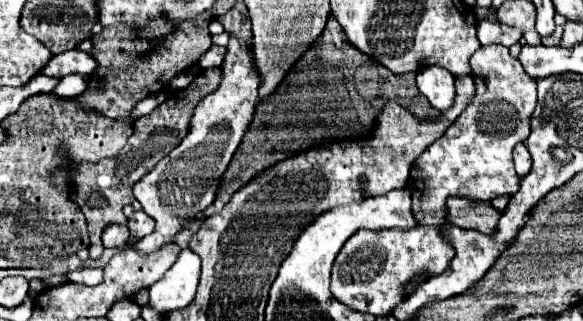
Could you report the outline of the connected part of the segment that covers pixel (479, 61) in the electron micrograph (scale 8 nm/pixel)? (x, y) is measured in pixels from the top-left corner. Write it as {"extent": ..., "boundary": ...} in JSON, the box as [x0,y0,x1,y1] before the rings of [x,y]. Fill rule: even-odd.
{"extent":[407,44,537,224],"boundary":[[[491,44],[491,46],[481,46],[473,58],[471,58],[471,68],[473,68],[473,78],[475,78],[475,86],[477,86],[477,94],[473,98],[473,102],[463,110],[463,114],[445,130],[445,134],[435,140],[417,160],[415,164],[411,166],[411,178],[409,178],[409,184],[407,188],[411,190],[411,196],[413,196],[413,212],[415,212],[415,218],[421,218],[421,224],[445,224],[445,198],[447,196],[467,196],[467,198],[473,198],[473,200],[493,200],[495,196],[501,196],[501,194],[515,194],[519,190],[519,176],[513,168],[513,146],[519,144],[519,142],[525,142],[527,136],[529,136],[529,120],[531,120],[531,114],[533,114],[533,108],[537,104],[537,82],[533,78],[529,78],[521,66],[521,62],[517,58],[513,58],[509,54],[509,48],[505,46],[499,46],[499,44]]]}

